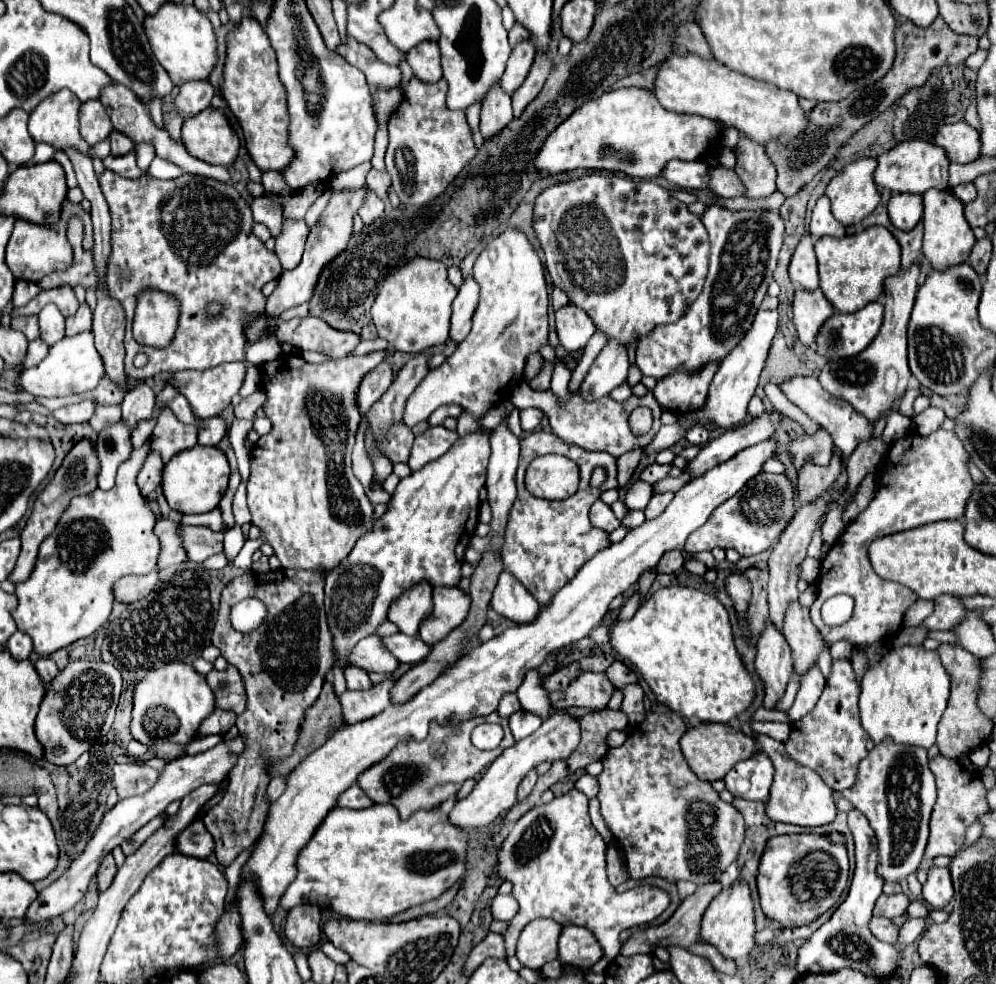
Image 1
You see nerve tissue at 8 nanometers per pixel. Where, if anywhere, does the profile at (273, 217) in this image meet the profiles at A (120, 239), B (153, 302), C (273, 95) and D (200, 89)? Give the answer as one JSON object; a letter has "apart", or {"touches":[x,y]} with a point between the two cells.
{"A":{"touches":[252,214]},"B":"apart","C":{"touches":[272,170]},"D":"apart"}

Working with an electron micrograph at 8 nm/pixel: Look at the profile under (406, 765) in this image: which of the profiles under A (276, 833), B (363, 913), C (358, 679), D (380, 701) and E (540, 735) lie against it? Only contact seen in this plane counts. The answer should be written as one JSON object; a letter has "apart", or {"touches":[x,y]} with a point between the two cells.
{"A":{"touches":[424,739]},"B":{"touches":[398,811]},"C":"apart","D":"apart","E":{"touches":[501,753]}}

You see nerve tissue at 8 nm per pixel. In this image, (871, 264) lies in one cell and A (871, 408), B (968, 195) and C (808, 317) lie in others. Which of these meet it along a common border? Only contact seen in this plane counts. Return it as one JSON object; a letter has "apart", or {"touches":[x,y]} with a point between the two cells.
{"A":{"touches":[884,283]},"B":"apart","C":{"touches":[827,299]}}

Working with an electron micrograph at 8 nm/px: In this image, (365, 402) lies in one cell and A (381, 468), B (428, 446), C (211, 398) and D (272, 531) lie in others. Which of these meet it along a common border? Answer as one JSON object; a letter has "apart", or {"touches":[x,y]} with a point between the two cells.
{"A":"apart","B":"apart","C":"apart","D":{"touches":[360,385]}}

